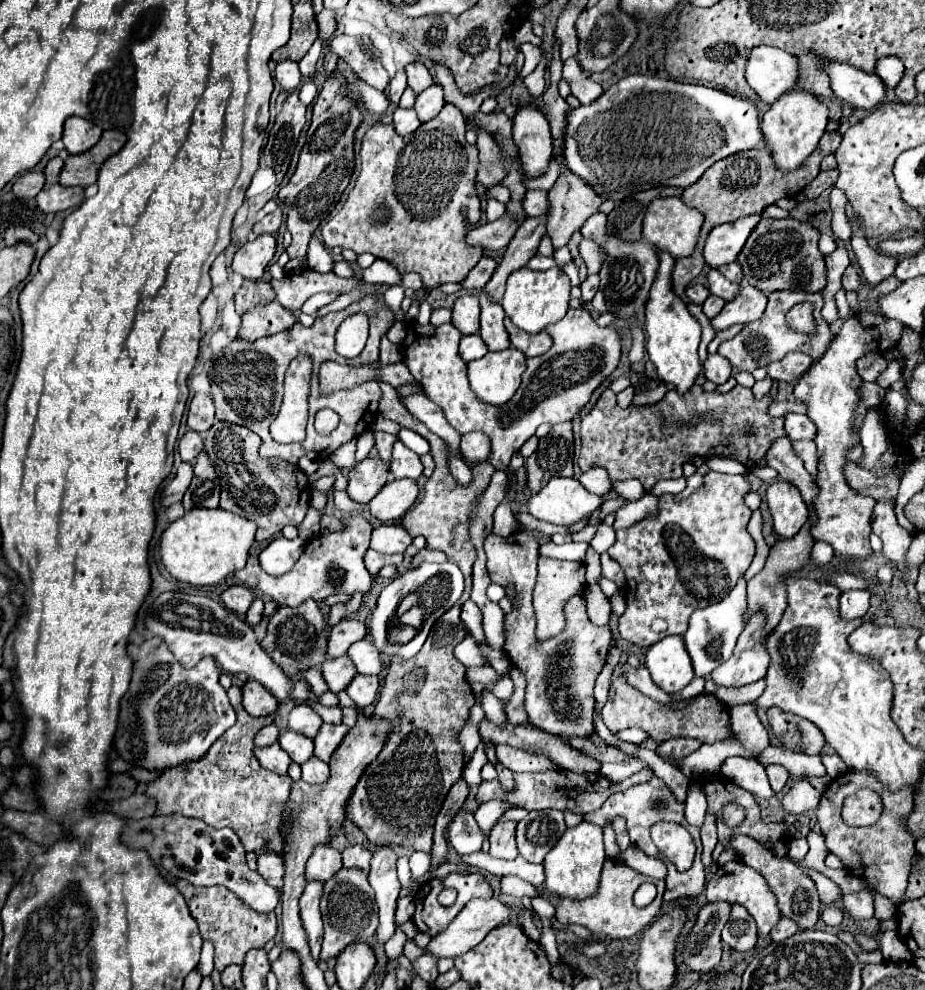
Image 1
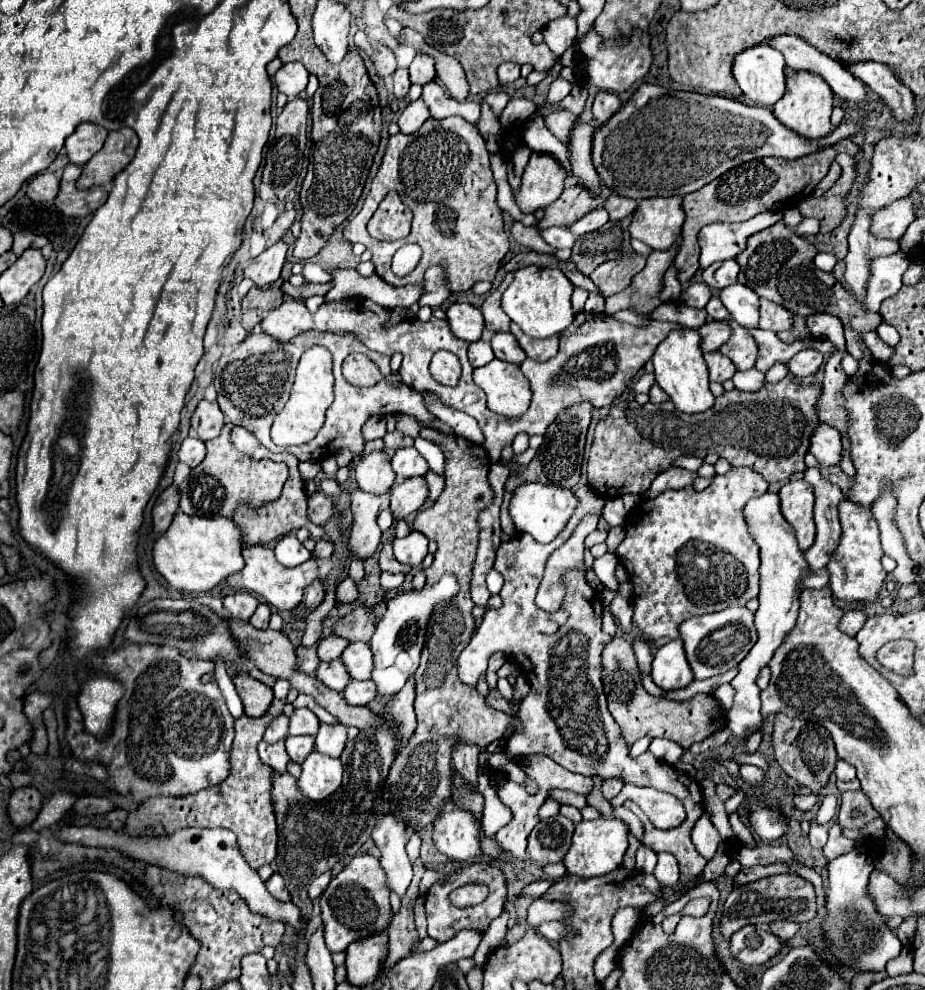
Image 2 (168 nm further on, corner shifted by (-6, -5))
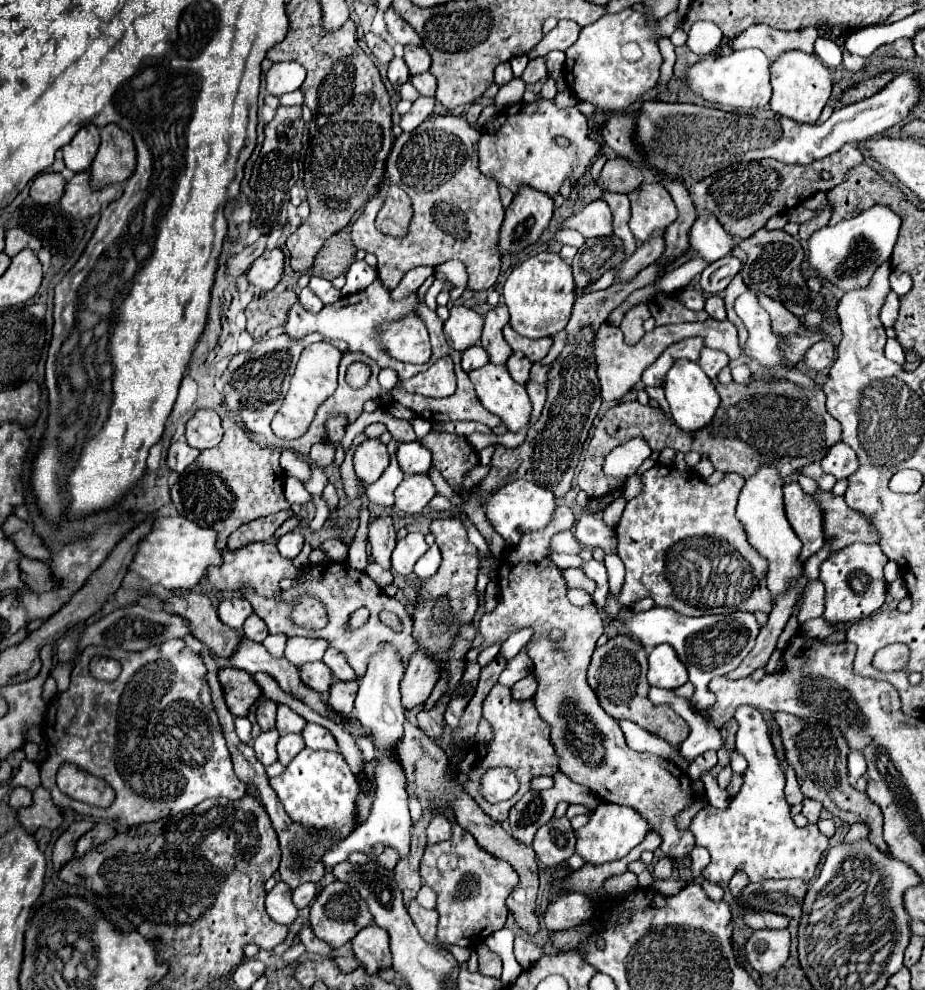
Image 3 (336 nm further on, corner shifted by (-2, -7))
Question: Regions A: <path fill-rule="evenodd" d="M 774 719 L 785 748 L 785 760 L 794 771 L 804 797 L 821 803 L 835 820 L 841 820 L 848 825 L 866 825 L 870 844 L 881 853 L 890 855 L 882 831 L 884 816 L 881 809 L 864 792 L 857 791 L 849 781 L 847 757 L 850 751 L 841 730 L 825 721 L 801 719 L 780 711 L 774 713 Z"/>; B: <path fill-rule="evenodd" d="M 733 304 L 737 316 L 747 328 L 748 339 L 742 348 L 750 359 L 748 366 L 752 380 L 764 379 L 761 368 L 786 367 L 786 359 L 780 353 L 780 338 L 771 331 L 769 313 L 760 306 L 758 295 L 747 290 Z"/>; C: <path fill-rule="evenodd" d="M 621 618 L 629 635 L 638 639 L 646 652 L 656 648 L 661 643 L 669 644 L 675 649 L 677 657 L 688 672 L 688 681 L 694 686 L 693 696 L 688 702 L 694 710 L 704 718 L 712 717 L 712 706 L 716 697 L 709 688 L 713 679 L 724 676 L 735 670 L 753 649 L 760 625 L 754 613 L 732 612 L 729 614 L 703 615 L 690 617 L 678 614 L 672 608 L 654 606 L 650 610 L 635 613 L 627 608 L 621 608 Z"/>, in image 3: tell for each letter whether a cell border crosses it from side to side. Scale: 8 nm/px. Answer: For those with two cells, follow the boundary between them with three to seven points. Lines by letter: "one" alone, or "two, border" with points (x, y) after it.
A: one
B: one
C: one

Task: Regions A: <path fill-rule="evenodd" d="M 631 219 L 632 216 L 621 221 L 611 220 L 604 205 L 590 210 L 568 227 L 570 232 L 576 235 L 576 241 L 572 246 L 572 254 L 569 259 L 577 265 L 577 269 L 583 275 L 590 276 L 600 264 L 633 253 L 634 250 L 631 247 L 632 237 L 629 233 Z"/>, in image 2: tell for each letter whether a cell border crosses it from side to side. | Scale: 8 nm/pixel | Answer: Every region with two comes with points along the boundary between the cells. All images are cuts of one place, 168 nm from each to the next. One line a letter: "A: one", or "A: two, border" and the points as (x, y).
A: two, border (610, 220), (598, 229), (582, 233), (576, 237)

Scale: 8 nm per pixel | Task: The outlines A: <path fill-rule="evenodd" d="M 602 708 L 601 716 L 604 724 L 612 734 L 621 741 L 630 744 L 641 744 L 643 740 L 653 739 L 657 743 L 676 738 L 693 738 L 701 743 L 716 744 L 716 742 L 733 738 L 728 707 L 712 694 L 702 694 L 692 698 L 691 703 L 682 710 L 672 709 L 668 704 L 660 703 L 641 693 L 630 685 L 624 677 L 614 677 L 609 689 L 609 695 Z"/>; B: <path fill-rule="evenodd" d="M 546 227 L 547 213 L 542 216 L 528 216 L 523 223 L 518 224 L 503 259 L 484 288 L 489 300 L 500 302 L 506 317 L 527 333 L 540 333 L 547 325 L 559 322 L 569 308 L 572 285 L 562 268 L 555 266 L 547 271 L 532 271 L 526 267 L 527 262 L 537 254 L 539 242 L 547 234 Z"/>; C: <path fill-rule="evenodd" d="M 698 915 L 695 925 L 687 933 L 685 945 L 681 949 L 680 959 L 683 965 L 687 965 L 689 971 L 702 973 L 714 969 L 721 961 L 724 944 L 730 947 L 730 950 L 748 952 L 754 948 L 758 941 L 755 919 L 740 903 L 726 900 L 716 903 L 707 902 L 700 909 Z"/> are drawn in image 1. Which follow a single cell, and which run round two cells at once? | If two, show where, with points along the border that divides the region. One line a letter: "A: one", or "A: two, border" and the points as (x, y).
A: two, border (613, 732), (618, 729), (637, 727), (644, 731), (648, 737)
B: two, border (525, 266), (515, 270), (506, 279), (500, 302)
C: two, border (732, 902), (729, 915), (720, 932), (723, 944)

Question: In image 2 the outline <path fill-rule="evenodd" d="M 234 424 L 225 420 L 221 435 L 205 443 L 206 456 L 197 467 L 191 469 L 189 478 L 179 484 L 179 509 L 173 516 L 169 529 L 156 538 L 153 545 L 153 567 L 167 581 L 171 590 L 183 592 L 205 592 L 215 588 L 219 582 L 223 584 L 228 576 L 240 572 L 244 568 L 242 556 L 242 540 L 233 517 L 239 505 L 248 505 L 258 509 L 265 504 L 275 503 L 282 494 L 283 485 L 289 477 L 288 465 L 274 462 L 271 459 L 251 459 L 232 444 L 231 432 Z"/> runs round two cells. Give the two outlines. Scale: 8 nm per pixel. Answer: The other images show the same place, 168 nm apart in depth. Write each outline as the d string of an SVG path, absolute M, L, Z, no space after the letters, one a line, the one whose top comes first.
M225 420L221 435L205 443L206 456L197 467L191 469L189 478L179 484L179 509L187 515L233 519L239 505L258 509L275 503L282 494L283 485L289 477L288 465L271 459L251 459L232 444L234 424Z
M178 511L173 516L169 529L163 535L156 538L153 545L153 567L167 581L171 590L183 590L183 592L205 592L215 588L219 582L223 584L228 576L240 572L244 568L242 556L242 540L240 530L233 519L221 517L204 517L187 515Z

